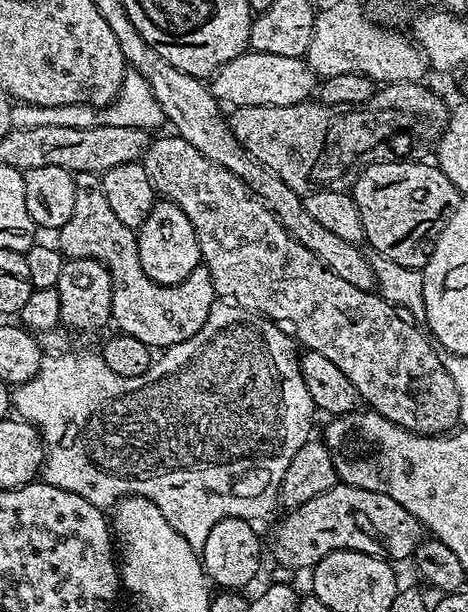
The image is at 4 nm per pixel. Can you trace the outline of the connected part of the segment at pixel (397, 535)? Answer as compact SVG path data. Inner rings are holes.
M337 483L330 490L318 494L318 498L310 498L302 506L283 513L285 516L276 524L272 532L272 556L284 568L305 568L311 570L316 567L326 554L334 554L338 550L350 550L377 556L380 560L397 562L404 560L415 553L416 548L426 539L426 529L406 506L398 506L394 498L374 490L362 490L349 484Z

